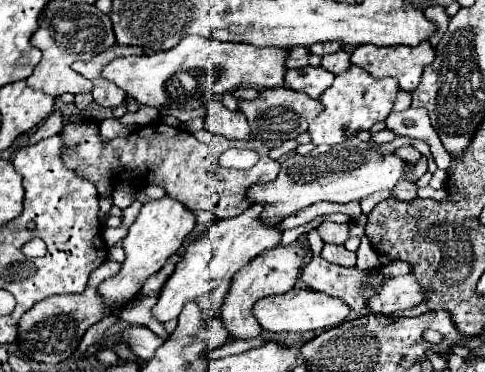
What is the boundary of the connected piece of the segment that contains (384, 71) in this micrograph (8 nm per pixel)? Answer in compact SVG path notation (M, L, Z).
M429 42L419 46L357 46L351 52L351 64L367 70L373 78L395 78L399 90L413 92L419 86L421 72L435 60Z

